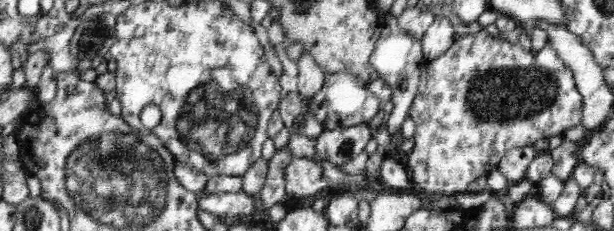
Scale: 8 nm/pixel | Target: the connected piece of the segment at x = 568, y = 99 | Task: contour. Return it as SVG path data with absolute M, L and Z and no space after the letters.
M485 30L468 35L458 36L455 43L444 53L444 55L429 61L425 65L424 72L418 87L418 94L415 95L414 102L407 116L415 122L415 132L412 135L414 145L412 153L408 157L407 168L411 170L411 177L414 186L427 195L433 193L435 196L455 195L455 193L467 192L467 187L480 177L487 177L491 171L499 168L500 161L506 156L511 148L521 148L533 146L538 139L548 139L554 135L563 136L564 131L575 125L580 125L580 113L582 113L583 98L575 85L573 72L562 62L551 45L544 45L540 51L526 51L519 43L509 43L488 34Z

